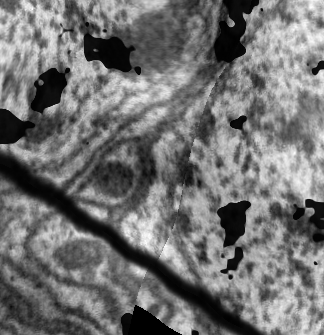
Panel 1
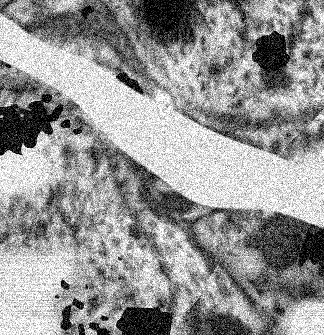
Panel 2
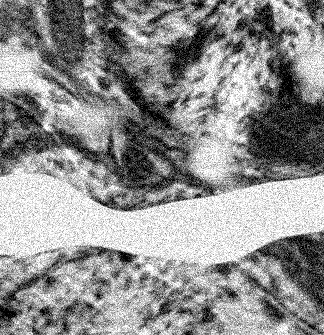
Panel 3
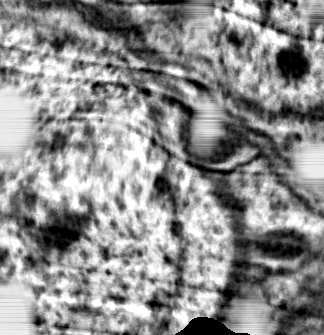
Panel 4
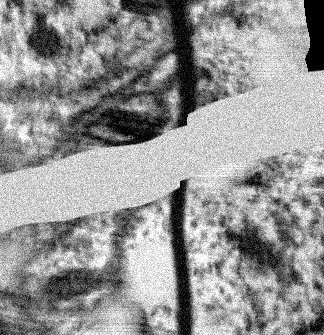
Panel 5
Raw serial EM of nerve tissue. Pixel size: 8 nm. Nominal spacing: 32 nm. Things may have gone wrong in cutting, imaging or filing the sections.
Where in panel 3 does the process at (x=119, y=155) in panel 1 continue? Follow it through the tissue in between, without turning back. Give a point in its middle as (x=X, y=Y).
(x=139, y=167)

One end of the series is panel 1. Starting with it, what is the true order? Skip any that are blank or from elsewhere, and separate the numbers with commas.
1, 5, 4, 2, 3

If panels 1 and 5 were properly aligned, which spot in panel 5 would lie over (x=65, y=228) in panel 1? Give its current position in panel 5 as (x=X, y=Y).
(x=49, y=260)

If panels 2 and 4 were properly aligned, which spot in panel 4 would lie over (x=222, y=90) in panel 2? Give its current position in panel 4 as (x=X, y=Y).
(x=240, y=65)

